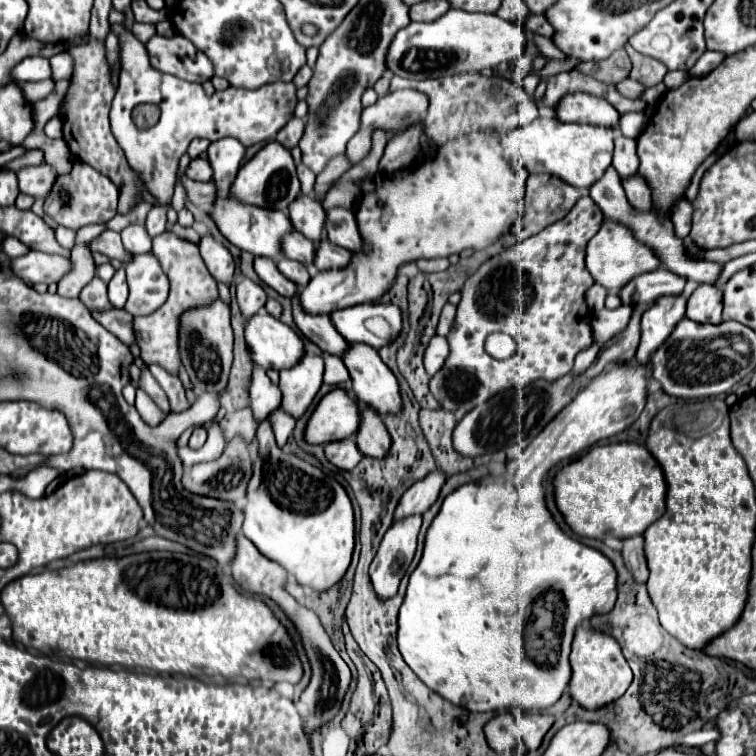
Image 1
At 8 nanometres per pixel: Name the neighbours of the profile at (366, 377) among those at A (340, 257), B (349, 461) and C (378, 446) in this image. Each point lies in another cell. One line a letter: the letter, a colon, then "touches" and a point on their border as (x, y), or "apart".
A: apart
B: apart
C: touches (372, 409)

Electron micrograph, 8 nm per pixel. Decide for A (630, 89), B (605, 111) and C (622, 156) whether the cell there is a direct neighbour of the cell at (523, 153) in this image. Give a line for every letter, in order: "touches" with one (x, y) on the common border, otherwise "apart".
A: apart
B: touches (585, 123)
C: touches (613, 149)

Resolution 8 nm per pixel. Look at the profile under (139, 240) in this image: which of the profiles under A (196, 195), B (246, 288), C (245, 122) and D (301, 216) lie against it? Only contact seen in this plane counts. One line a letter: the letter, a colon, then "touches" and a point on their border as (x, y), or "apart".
A: apart
B: apart
C: touches (147, 232)
D: apart

